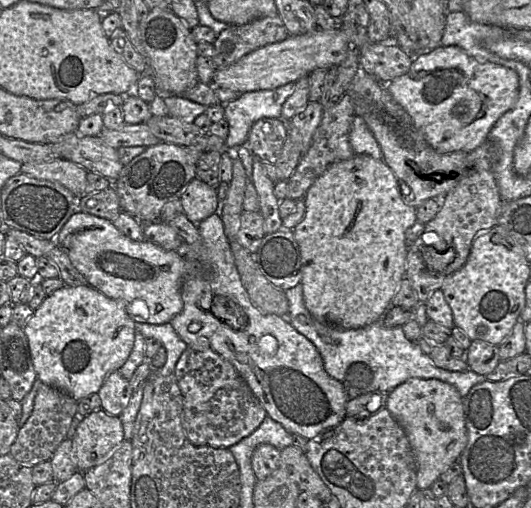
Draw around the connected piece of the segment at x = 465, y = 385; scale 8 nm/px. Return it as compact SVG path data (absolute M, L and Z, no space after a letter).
M302 285L285 290L289 309L286 320L319 351L325 371L341 382L349 399L370 392L389 393L412 378L439 379L453 385L464 398L470 389L485 380L486 376L472 370L463 372L439 368L420 348L417 342L408 340L402 326L385 327L382 320L358 329L339 329L317 321L307 310Z

